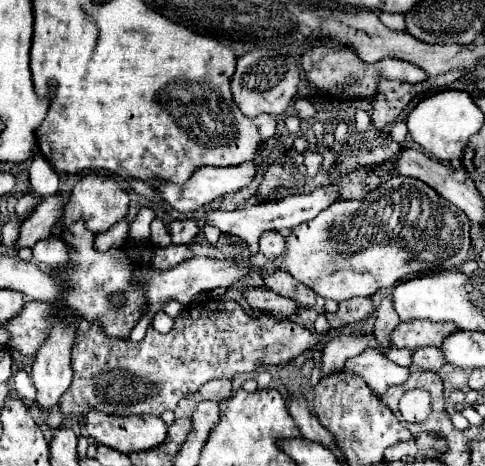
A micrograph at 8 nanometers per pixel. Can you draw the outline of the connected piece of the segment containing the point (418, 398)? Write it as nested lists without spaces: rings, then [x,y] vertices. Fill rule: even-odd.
[[[414,388],[404,392],[404,396],[400,398],[400,416],[406,422],[424,422],[430,414],[430,392],[422,390],[422,388]]]

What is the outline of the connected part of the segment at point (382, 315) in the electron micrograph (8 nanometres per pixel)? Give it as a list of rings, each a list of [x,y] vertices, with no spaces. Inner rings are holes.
[[[382,300],[382,304],[378,306],[378,312],[376,312],[376,324],[374,324],[374,338],[378,342],[380,348],[392,348],[392,342],[390,342],[390,334],[394,332],[394,328],[398,326],[398,316],[392,308],[392,300]]]

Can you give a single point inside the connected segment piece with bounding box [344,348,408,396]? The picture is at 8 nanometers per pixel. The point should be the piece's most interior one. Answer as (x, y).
(379, 373)

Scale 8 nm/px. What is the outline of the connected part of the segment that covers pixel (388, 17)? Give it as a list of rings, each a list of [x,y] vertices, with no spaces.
[[[382,12],[380,14],[380,20],[388,28],[392,28],[392,30],[404,30],[404,16],[402,14],[386,14],[386,12]]]

